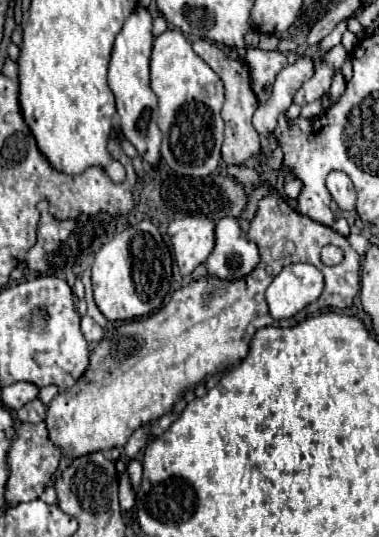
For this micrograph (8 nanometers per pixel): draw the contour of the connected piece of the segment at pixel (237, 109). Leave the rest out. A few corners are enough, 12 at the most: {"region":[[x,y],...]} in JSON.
{"region":[[207,39],[193,51],[225,83],[223,161],[259,153],[259,101],[245,61]]}

